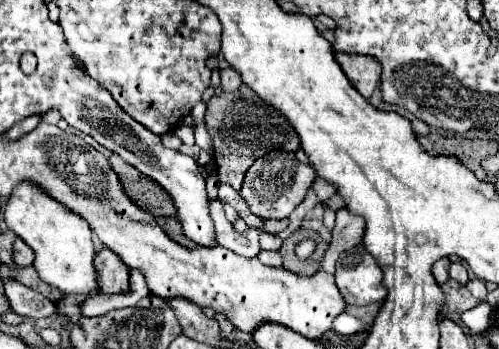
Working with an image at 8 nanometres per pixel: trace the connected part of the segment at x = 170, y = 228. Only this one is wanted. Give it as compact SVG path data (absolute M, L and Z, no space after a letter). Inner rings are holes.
M156 217L156 223L158 223L158 225L168 233L168 237L174 239L176 243L180 243L180 245L184 245L184 247L198 247L196 243L188 241L188 237L182 233L180 223L178 223L176 217Z

